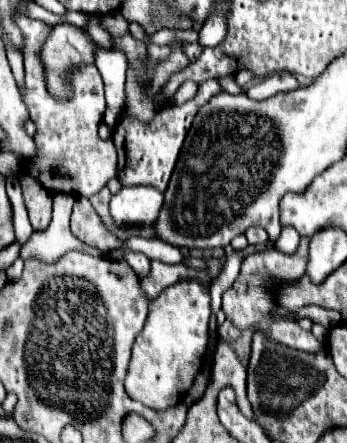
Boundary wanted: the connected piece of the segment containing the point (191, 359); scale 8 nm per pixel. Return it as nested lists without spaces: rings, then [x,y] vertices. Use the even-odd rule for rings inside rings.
[[[180,279],[150,301],[144,329],[134,341],[132,359],[126,375],[126,393],[154,411],[164,411],[182,401],[196,375],[204,369],[210,337],[210,289],[200,279]]]

